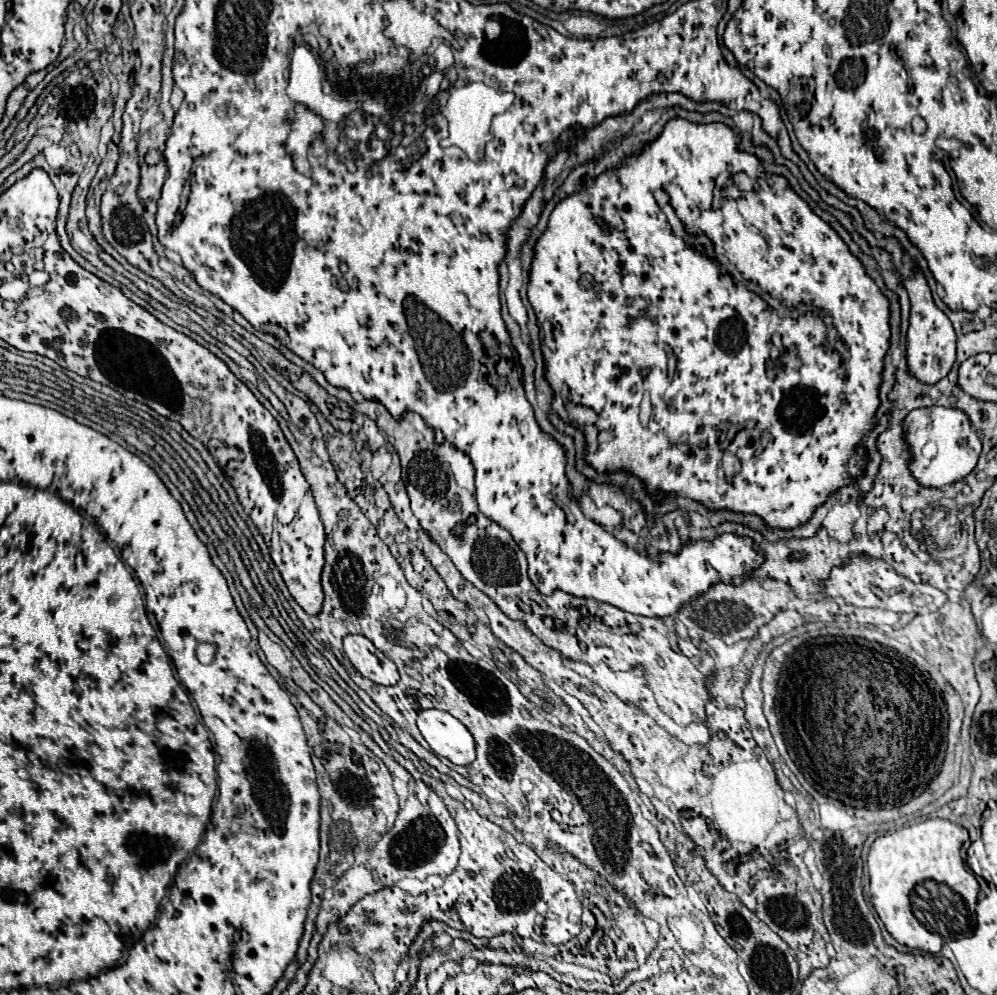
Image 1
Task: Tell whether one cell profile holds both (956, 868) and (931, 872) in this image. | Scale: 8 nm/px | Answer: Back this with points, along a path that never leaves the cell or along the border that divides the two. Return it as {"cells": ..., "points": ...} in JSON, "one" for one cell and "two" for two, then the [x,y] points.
{"cells":"one","points":[[944,873]]}

